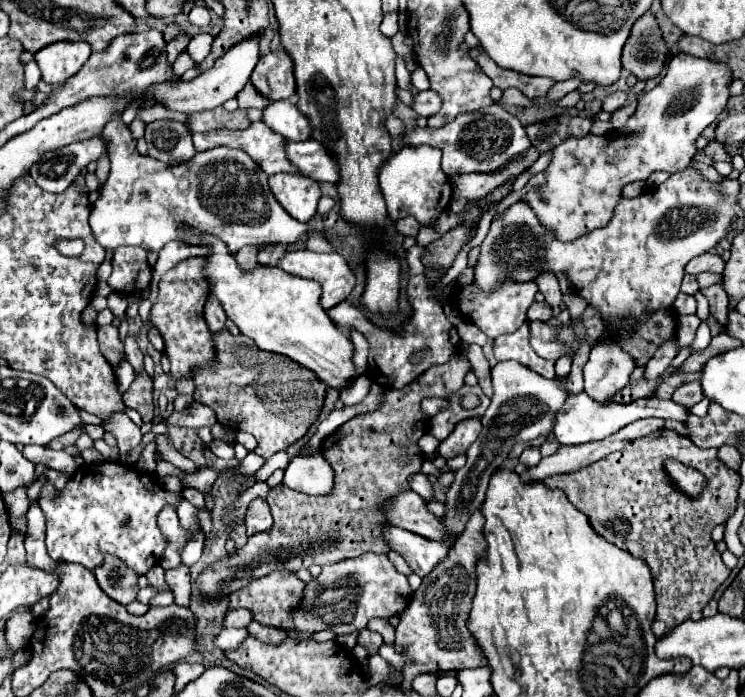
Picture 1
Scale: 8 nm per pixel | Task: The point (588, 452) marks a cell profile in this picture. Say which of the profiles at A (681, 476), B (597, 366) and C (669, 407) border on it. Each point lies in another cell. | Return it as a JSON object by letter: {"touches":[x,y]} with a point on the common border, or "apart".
{"A":"apart","B":"apart","C":{"touches":[615,432]}}

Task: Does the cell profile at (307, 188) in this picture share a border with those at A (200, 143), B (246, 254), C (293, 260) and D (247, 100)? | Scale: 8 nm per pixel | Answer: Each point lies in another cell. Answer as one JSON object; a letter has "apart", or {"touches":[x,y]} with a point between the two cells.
{"A":{"touches":[285,172]},"B":"apart","C":"apart","D":"apart"}

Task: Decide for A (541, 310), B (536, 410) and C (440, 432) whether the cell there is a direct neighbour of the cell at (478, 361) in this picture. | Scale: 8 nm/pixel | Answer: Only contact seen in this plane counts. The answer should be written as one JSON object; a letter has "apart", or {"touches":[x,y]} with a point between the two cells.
{"A":"apart","B":{"touches":[492,383]},"C":{"touches":[485,394]}}

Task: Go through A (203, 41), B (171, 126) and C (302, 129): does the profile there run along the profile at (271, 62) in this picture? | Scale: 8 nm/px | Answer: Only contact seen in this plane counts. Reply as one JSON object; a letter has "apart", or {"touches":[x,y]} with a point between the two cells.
{"A":"apart","B":"apart","C":{"touches":[283,99]}}

